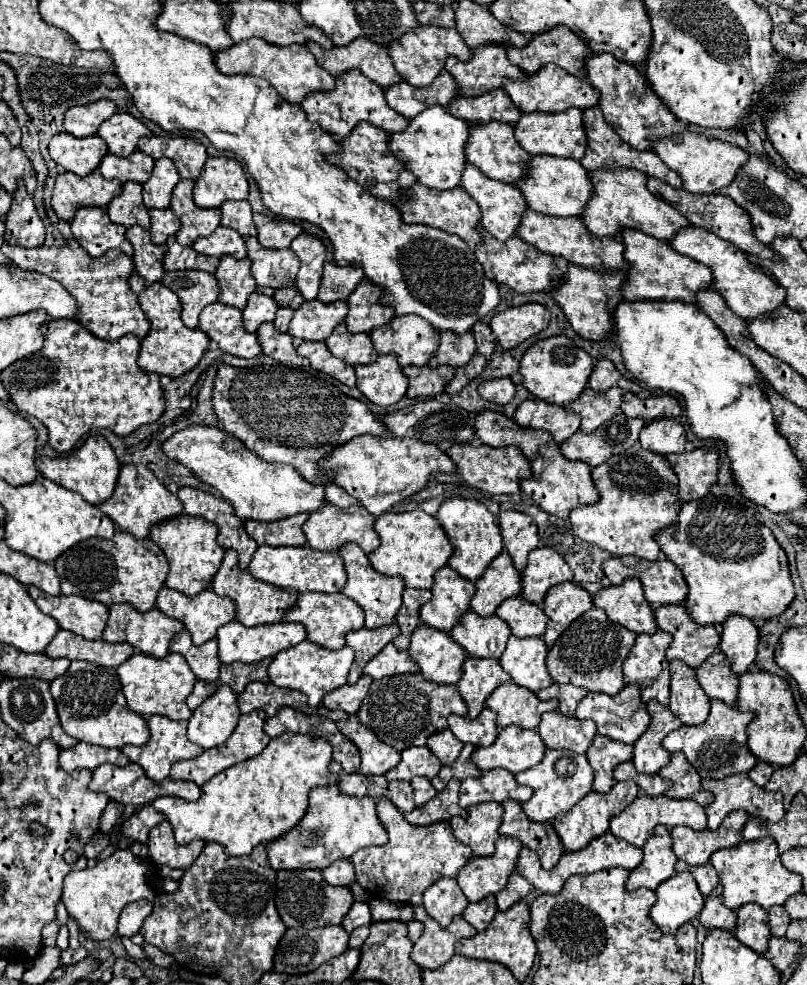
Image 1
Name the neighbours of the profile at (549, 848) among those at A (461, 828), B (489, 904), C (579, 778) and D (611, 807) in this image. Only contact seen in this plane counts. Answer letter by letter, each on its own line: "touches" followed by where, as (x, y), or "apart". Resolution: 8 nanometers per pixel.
A: touches (500, 819)
B: apart
C: touches (530, 819)
D: touches (558, 836)

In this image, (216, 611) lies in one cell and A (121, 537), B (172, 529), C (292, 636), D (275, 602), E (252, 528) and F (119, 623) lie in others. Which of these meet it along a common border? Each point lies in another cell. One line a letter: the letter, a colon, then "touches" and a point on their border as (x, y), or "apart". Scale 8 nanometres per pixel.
A: touches (157, 594)
B: touches (184, 592)
C: touches (221, 626)
D: touches (228, 598)
E: apart
F: touches (170, 616)

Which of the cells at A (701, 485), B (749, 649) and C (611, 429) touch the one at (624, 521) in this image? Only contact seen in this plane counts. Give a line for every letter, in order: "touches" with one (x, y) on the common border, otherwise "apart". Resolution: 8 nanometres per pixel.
A: touches (675, 478)
B: apart
C: touches (614, 454)

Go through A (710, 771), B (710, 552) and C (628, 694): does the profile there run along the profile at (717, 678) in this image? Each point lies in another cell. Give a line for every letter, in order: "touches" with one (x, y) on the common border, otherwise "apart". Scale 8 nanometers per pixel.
A: touches (723, 701)
B: apart
C: apart

